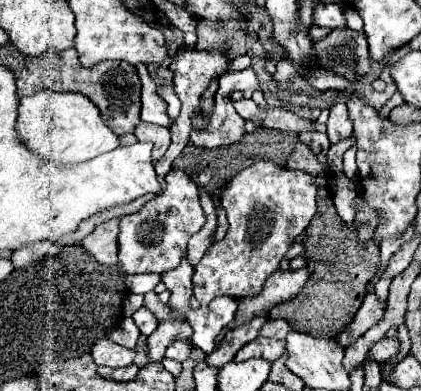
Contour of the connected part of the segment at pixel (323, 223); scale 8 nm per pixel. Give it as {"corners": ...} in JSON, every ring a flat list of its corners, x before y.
{"corners":[[297,142,285,166,289,170,303,170,313,176,317,184,319,204,317,204,315,220,307,226,305,232,307,236,303,240,305,246,303,254,307,260,307,268,311,270,311,276,301,288,301,292,295,298,271,310,269,318,283,316,289,320,291,328,299,332,303,330,307,334,317,334,317,336,337,336,353,320,355,312,363,302,363,296,367,294,367,282,371,280,371,276,379,266,379,246,373,240,363,244,359,240,357,226,345,224,339,218,329,192,329,170,319,162,319,158,313,154,313,150,307,144]]}

